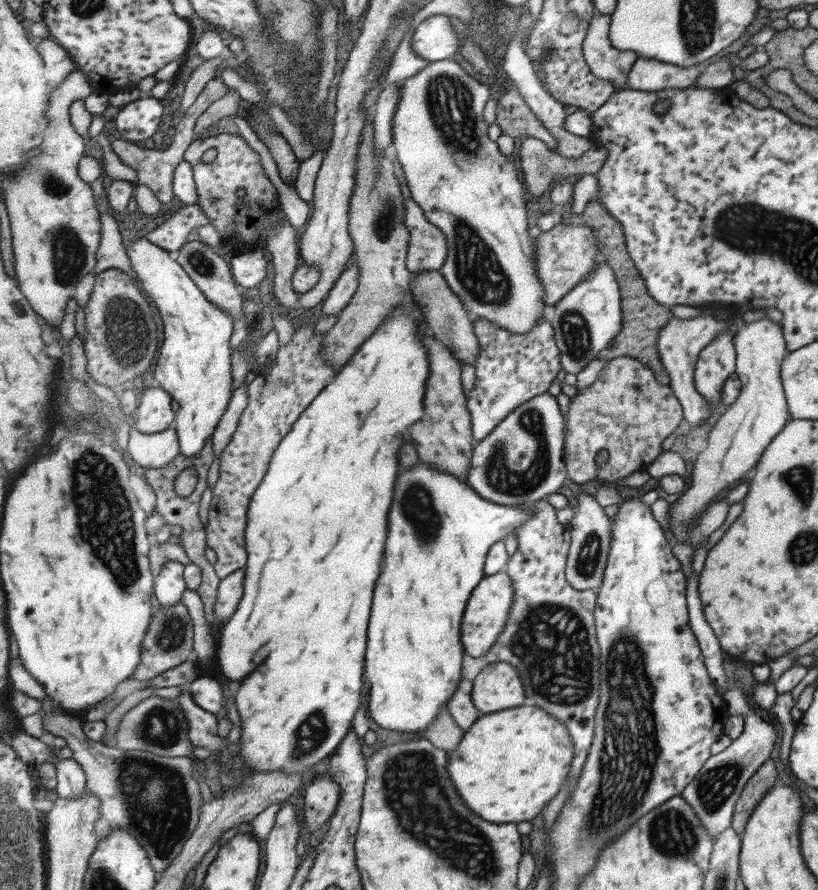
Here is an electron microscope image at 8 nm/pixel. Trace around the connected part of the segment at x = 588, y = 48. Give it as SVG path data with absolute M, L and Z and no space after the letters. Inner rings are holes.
M609 15L590 19L582 40L582 55L592 73L609 81L614 91L618 91L628 88L627 73L638 56L630 50L619 50L609 42L609 19Z

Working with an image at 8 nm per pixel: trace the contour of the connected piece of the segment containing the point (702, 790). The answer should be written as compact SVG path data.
M734 687L721 695L726 705L728 716L743 718L741 735L733 739L720 753L711 756L701 769L697 771L687 786L683 787L680 797L693 809L701 827L715 839L730 826L732 810L741 794L743 786L750 776L769 759L769 752L775 744L775 730L770 723L759 718L745 703L745 697L740 687Z

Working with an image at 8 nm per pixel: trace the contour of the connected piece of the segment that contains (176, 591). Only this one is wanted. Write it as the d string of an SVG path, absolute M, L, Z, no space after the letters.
M168 560L162 571L155 577L154 592L159 603L175 606L182 602L188 588L184 572L186 565L176 560Z

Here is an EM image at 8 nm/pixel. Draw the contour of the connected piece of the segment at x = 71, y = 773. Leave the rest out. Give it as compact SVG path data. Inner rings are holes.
M53 760L56 776L57 790L60 798L74 799L84 795L87 790L88 776L77 760Z

